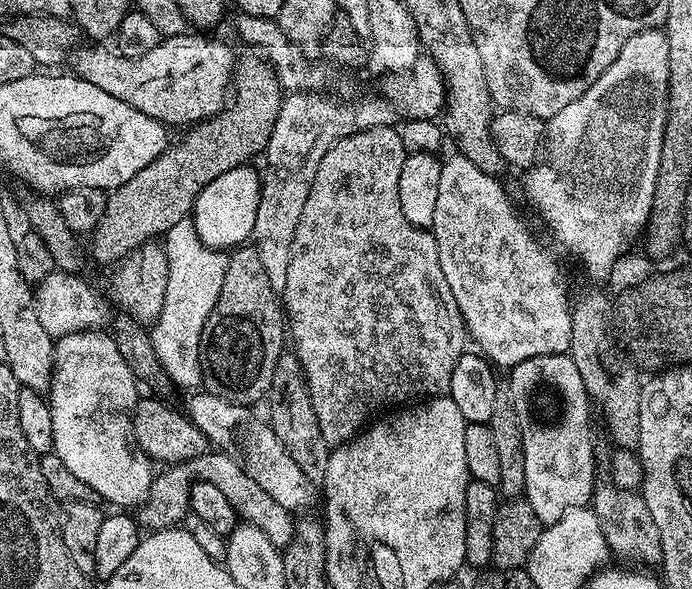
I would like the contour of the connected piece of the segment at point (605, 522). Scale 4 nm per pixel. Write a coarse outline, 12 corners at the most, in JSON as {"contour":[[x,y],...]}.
{"contour":[[611,482],[590,507],[613,557],[663,561],[658,526],[639,491]]}

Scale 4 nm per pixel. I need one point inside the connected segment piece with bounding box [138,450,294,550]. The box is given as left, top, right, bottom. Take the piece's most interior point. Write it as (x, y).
(166, 505)

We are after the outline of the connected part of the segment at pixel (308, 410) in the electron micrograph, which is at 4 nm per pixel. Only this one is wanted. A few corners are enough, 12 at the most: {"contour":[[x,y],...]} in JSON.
{"contour":[[281,351],[266,400],[286,454],[323,481],[330,445],[322,438],[306,374]]}

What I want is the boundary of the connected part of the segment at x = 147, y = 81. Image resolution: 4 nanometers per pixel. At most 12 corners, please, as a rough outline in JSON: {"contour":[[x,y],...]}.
{"contour":[[207,35],[150,54],[77,46],[71,75],[159,124],[223,112],[237,53]]}

